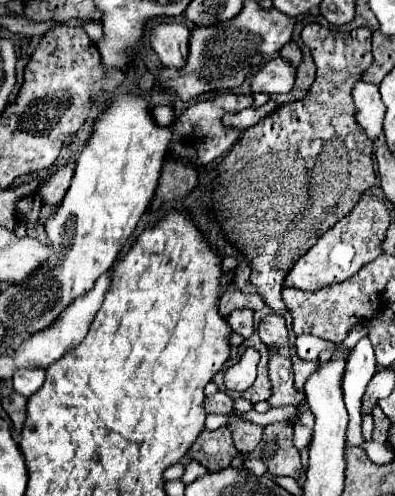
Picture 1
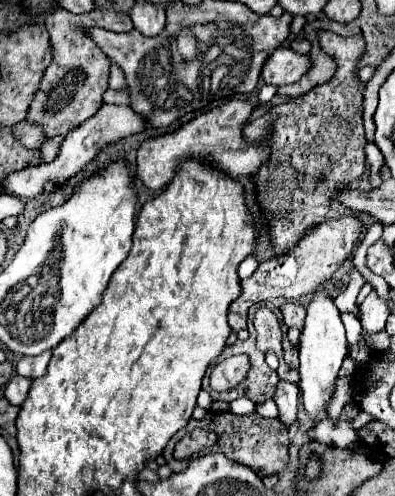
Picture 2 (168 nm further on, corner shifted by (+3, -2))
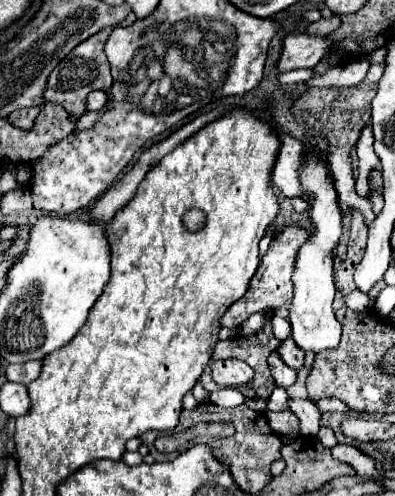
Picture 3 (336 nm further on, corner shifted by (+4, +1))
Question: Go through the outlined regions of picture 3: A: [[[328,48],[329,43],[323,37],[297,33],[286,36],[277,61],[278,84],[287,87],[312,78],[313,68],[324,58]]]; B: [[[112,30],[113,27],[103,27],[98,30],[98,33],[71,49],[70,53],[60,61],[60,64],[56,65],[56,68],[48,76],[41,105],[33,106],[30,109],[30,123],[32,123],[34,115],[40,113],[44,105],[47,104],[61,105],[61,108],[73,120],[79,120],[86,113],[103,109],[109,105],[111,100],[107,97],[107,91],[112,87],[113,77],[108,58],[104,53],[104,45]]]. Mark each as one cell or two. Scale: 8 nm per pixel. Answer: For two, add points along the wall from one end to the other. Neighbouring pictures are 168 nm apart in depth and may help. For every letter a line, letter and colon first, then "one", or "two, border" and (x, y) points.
A: two, border (312, 70), (300, 68), (279, 73)
B: two, border (106, 92), (101, 89), (94, 89), (86, 97), (88, 111)

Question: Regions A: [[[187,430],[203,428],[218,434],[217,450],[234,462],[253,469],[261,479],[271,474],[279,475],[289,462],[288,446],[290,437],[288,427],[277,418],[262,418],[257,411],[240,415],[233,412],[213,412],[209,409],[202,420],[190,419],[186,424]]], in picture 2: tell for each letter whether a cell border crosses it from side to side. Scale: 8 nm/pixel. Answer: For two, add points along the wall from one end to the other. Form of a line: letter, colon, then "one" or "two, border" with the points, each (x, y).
A: one

